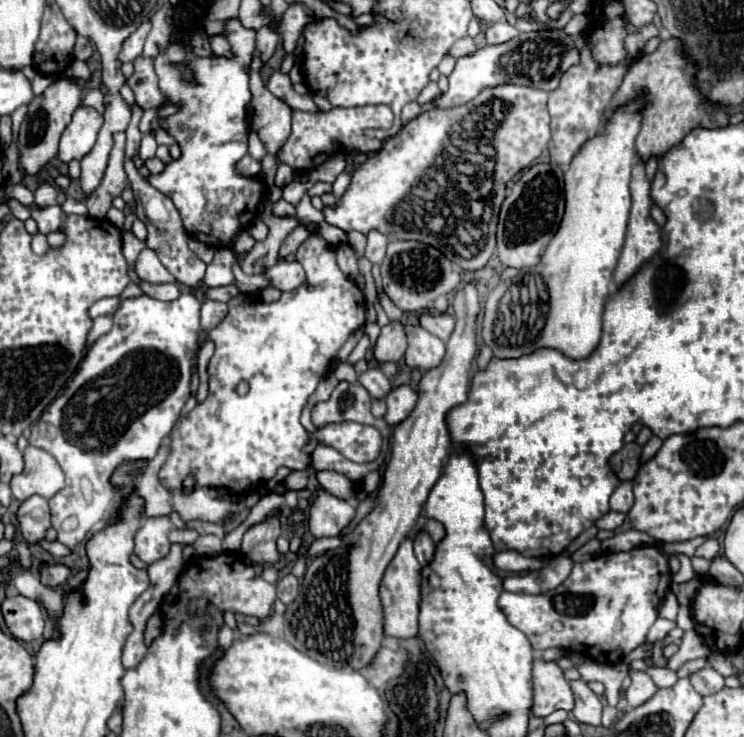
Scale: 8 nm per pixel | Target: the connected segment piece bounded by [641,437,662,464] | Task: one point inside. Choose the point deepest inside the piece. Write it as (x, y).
(653, 445)

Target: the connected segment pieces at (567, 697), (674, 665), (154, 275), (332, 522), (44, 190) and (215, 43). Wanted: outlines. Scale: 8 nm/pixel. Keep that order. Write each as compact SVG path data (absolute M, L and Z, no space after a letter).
M534 659L534 715L548 717L556 709L572 711L574 709L574 695L568 681L562 675L562 669L552 661Z
M692 629L692 631L684 631L682 635L682 643L680 643L680 649L678 653L668 661L668 669L670 671L678 671L678 667L690 659L700 659L700 657L708 657L710 655L710 649L708 645L704 645L702 637Z
M148 247L140 252L134 269L141 280L150 281L150 283L174 283L176 281L160 263L156 253Z
M318 487L308 509L308 529L314 537L336 537L354 517L354 507Z
M42 183L38 185L36 193L34 193L34 201L38 205L46 205L46 203L62 203L64 201L64 195L60 195L60 189L54 187L54 185L48 185L48 183Z
M222 35L210 37L210 45L212 45L212 51L214 51L216 55L220 55L220 57L226 57L226 59L232 59L232 57L234 57L232 51L230 51L228 41L226 41Z

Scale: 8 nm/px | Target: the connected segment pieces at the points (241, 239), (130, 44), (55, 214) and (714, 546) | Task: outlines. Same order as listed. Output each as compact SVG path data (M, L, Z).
M246 229L238 235L238 239L236 239L236 247L234 247L234 251L238 253L238 255L244 255L252 245L254 245L256 241L246 233Z
M144 21L144 25L140 25L140 29L136 29L136 33L132 33L128 37L128 41L124 41L122 45L122 51L120 51L120 61L122 63L128 63L128 61L134 61L138 55L142 55L142 47L144 47L144 41L150 33L150 21Z
M46 205L46 207L34 209L32 217L38 223L38 231L44 233L44 235L56 231L62 225L62 209L60 209L60 205Z
M710 537L710 539L706 539L698 549L696 549L696 557L704 557L704 559L714 559L716 557L716 553L720 551L720 545L718 545L718 541L714 539L714 537Z

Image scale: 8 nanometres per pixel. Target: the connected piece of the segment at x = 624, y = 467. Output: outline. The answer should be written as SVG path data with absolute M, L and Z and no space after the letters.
M630 443L630 445L624 445L618 453L612 455L608 465L616 473L616 477L620 481L624 481L624 479L634 479L638 465L640 465L638 459L640 459L640 445Z

